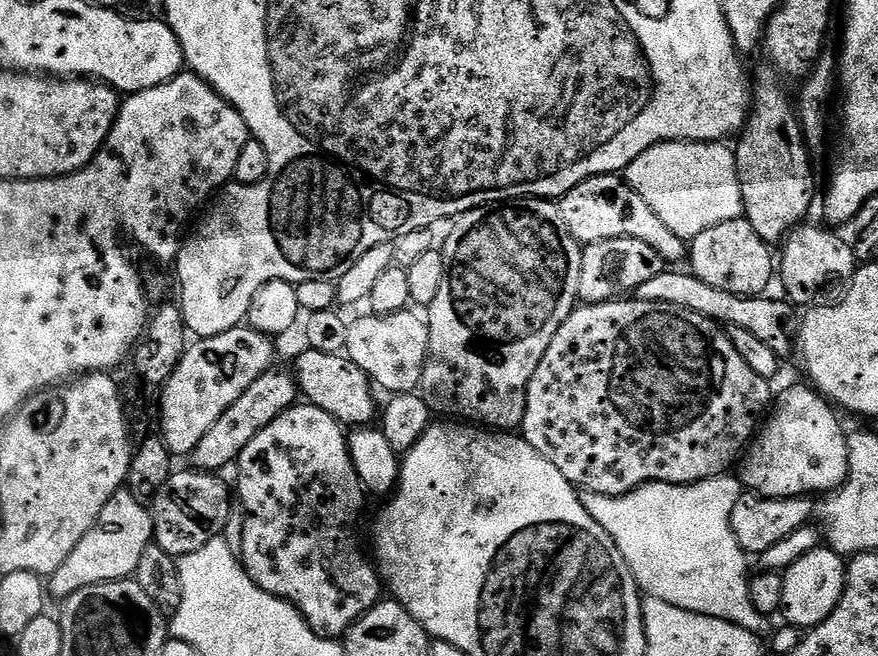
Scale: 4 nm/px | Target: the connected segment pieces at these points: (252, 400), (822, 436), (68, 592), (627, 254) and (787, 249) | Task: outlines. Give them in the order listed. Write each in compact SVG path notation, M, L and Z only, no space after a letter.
M269 370L264 372L257 381L220 418L206 431L197 448L191 452L190 460L201 472L219 473L219 468L235 465L240 459L242 450L260 433L278 414L297 403L298 389L295 379L284 372Z
M807 387L788 388L775 397L770 415L739 461L738 479L749 493L758 496L831 494L848 479L846 431L831 412L829 401L815 387Z
M127 490L115 492L110 502L102 506L102 514L98 514L96 525L86 534L86 538L82 538L82 542L78 542L78 546L74 546L70 558L66 558L66 562L62 562L62 566L47 577L47 591L59 598L67 598L78 594L78 590L86 590L86 586L135 577L138 562L153 540L151 511L138 506L132 493Z
M606 238L593 244L583 245L582 274L578 278L579 299L586 304L605 304L607 300L619 300L635 293L642 282L650 282L658 274L666 271L666 261L658 254L658 250L646 246L646 242L638 242L638 238Z
M812 222L805 223L789 234L788 239L782 245L782 251L778 256L778 280L784 283L787 299L793 305L811 305L816 292L823 290L827 284L835 280L851 281L858 267L858 257L855 247L847 239L835 236L827 227L815 228Z

